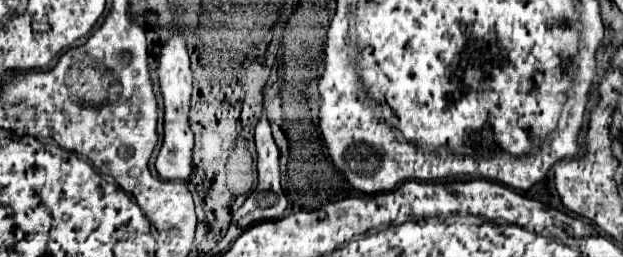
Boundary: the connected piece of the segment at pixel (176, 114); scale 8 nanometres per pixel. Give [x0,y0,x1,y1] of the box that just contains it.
[157,33,193,181]

